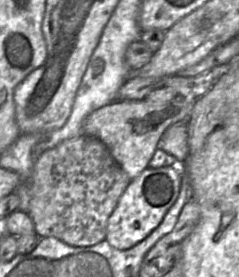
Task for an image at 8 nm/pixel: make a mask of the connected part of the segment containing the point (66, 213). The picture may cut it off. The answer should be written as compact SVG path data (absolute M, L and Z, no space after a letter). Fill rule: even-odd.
M79 136L64 140L36 160L30 188L28 215L39 238L55 237L74 247L88 247L105 240L107 221L131 179L97 138Z

